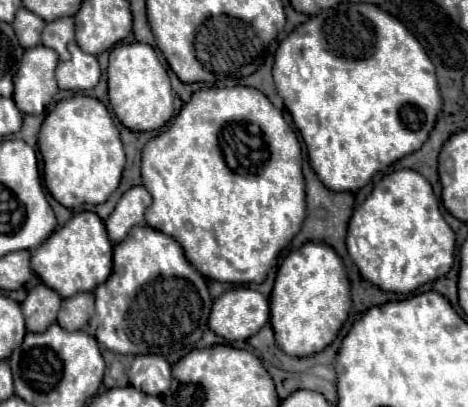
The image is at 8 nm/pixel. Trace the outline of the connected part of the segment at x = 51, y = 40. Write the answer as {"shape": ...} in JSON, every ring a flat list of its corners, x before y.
{"shape":[[58,18,50,24,46,24,42,32,42,44,48,48,54,48,60,56,60,60,68,60,68,42,74,40,74,20,72,18]]}

